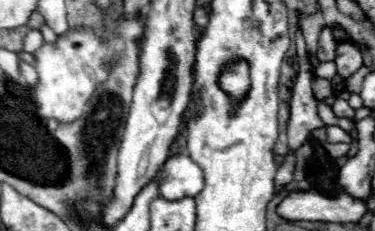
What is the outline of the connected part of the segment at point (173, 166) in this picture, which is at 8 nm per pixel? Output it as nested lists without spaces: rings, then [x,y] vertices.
[[[186,153],[164,163],[164,183],[160,185],[160,195],[164,199],[176,201],[184,197],[196,197],[202,187],[202,169]]]

